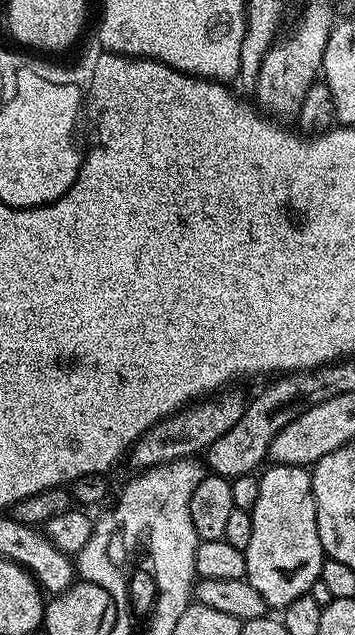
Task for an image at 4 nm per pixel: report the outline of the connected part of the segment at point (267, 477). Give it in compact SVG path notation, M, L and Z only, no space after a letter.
M277 463L268 465L263 468L262 474L258 479L260 492L256 498L256 504L250 508L252 516L252 532L250 533L250 541L247 547L243 548L244 556L246 557L246 567L248 569L247 580L250 585L254 585L254 589L258 589L258 593L262 593L262 597L267 601L269 608L283 609L290 606L295 599L309 594L315 583L320 578L320 570L324 567L325 554L324 546L320 540L320 530L318 529L318 508L316 505L316 493L312 488L312 471L307 467L295 467L294 465L286 465L285 463Z

